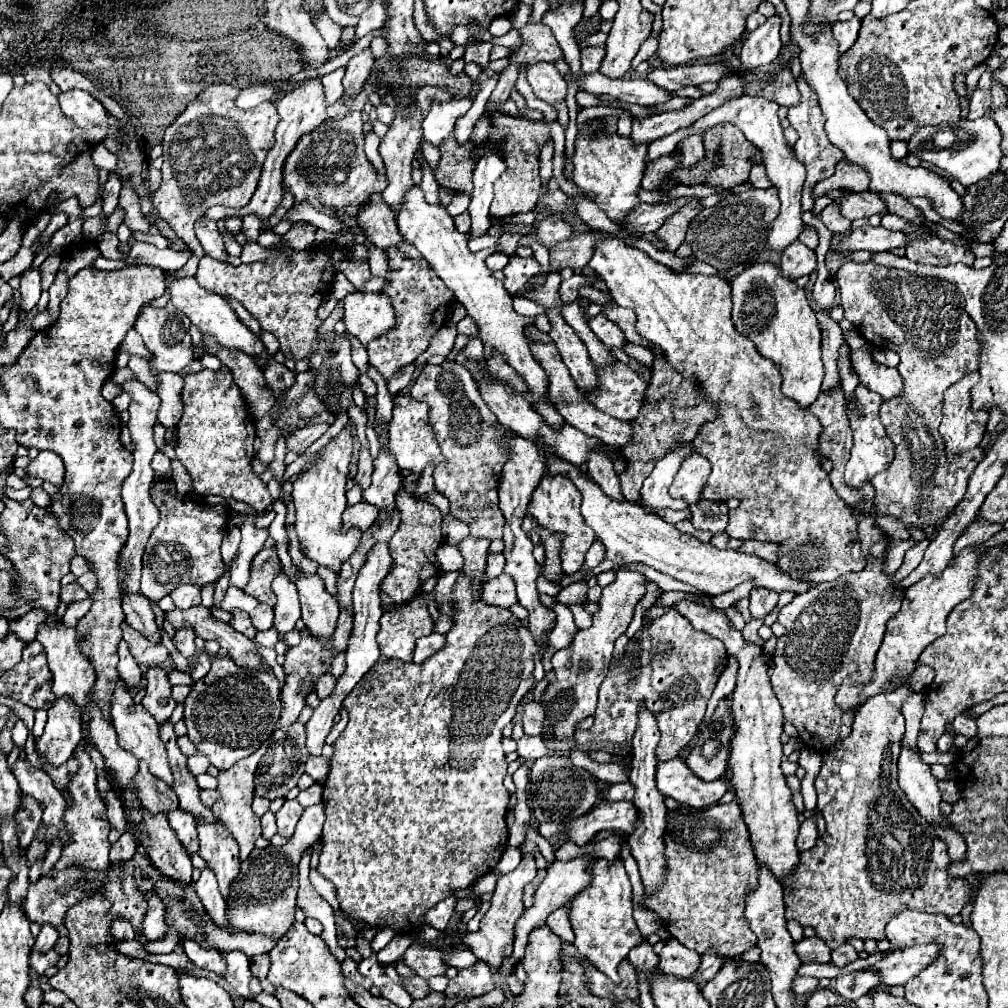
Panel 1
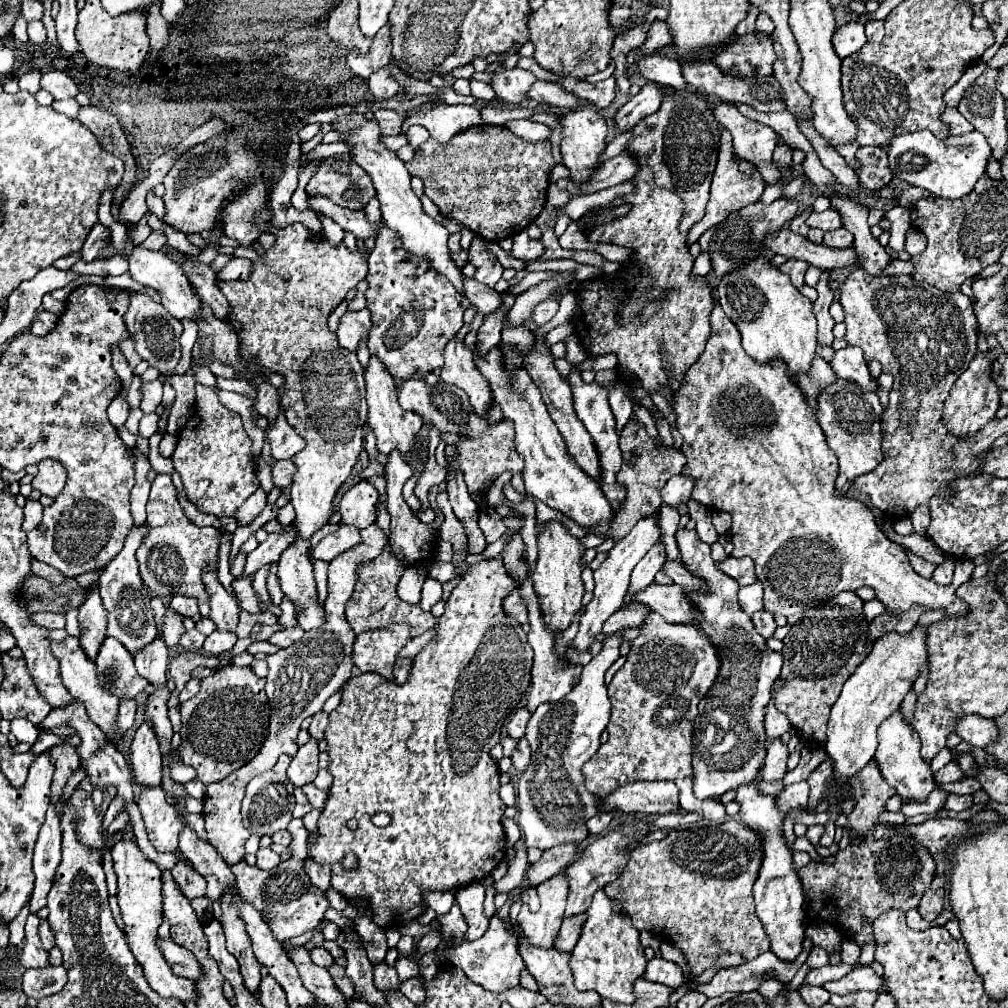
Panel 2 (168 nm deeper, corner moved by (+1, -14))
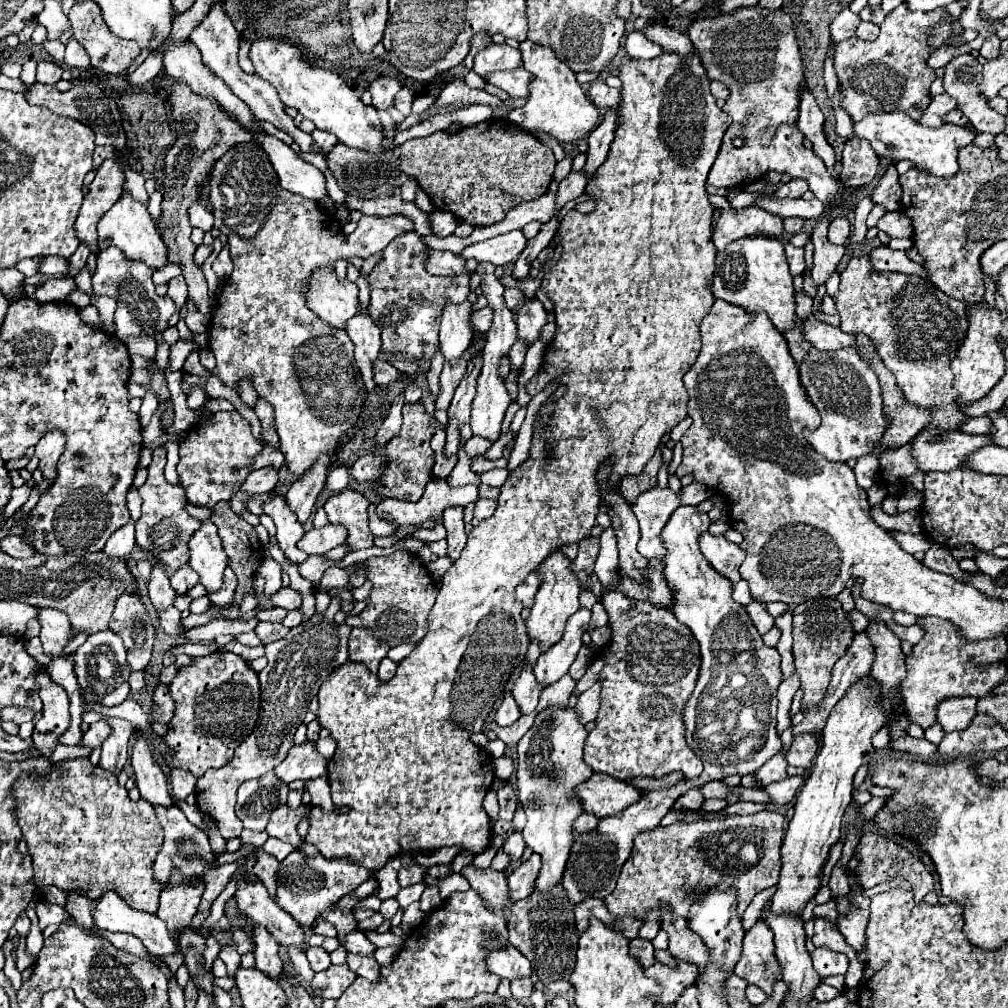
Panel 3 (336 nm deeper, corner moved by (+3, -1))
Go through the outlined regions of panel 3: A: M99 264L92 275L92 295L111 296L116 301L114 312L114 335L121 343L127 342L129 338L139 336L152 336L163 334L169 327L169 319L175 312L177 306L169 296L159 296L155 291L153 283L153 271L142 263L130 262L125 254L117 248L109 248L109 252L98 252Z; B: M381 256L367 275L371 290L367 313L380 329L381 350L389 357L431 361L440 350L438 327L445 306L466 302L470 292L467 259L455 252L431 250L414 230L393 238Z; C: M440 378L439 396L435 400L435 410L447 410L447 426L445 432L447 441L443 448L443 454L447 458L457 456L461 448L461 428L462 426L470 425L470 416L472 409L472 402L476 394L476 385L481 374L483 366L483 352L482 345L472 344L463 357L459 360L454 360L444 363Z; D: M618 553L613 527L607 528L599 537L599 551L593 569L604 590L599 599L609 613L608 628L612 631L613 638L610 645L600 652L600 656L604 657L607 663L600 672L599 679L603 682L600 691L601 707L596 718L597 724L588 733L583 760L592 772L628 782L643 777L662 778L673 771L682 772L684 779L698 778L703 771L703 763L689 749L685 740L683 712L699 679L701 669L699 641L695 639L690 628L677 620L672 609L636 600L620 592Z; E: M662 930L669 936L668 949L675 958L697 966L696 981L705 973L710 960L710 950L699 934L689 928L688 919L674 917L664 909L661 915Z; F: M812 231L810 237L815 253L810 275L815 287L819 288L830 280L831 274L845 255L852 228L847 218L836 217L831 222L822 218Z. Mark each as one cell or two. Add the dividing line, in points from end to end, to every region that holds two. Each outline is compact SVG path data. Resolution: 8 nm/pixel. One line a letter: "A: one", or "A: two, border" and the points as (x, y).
A: one
B: two, border (431, 250), (424, 263), (424, 266), (431, 273), (450, 276), (463, 273), (469, 275)
C: two, border (481, 349), (468, 360), (447, 410)
D: one
E: one
F: two, border (829, 221), (827, 239), (832, 243), (845, 245)

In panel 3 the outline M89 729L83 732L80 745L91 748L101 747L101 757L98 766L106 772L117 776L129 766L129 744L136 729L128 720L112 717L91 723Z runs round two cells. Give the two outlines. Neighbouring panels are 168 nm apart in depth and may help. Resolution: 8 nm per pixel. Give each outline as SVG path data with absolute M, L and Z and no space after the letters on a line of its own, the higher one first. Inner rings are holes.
M112 717L108 719L112 726L111 734L102 742L101 757L98 766L106 772L117 776L119 772L129 766L129 744L136 729L128 720Z
M108 719L99 720L99 722L91 723L90 725L89 729L83 732L80 745L95 750L95 748L101 747L102 742L109 737L112 726L109 725Z

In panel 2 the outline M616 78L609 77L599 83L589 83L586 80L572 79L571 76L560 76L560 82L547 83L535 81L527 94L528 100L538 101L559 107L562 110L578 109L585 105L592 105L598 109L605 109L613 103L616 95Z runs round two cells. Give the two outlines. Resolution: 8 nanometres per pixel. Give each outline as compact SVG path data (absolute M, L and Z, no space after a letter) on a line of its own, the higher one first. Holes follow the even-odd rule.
M560 76L559 83L567 92L573 92L580 99L588 101L596 110L609 107L616 97L616 78L614 76L599 81L599 83L572 79L571 76Z
M535 81L532 89L527 94L528 100L538 101L545 104L559 107L562 110L578 109L589 105L588 101L580 99L573 92L567 92L560 83L547 83L545 81Z

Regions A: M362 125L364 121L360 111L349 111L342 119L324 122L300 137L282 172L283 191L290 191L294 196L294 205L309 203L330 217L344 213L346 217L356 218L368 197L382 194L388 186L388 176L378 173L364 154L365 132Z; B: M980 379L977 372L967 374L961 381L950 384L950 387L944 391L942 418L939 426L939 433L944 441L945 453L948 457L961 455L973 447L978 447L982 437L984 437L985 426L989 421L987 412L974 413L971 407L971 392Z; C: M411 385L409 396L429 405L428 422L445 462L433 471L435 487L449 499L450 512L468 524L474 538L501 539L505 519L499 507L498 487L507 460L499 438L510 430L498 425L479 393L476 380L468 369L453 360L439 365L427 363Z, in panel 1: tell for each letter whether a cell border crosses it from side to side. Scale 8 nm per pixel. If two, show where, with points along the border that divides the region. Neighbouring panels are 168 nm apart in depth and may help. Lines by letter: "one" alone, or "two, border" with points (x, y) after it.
A: one
B: one
C: one

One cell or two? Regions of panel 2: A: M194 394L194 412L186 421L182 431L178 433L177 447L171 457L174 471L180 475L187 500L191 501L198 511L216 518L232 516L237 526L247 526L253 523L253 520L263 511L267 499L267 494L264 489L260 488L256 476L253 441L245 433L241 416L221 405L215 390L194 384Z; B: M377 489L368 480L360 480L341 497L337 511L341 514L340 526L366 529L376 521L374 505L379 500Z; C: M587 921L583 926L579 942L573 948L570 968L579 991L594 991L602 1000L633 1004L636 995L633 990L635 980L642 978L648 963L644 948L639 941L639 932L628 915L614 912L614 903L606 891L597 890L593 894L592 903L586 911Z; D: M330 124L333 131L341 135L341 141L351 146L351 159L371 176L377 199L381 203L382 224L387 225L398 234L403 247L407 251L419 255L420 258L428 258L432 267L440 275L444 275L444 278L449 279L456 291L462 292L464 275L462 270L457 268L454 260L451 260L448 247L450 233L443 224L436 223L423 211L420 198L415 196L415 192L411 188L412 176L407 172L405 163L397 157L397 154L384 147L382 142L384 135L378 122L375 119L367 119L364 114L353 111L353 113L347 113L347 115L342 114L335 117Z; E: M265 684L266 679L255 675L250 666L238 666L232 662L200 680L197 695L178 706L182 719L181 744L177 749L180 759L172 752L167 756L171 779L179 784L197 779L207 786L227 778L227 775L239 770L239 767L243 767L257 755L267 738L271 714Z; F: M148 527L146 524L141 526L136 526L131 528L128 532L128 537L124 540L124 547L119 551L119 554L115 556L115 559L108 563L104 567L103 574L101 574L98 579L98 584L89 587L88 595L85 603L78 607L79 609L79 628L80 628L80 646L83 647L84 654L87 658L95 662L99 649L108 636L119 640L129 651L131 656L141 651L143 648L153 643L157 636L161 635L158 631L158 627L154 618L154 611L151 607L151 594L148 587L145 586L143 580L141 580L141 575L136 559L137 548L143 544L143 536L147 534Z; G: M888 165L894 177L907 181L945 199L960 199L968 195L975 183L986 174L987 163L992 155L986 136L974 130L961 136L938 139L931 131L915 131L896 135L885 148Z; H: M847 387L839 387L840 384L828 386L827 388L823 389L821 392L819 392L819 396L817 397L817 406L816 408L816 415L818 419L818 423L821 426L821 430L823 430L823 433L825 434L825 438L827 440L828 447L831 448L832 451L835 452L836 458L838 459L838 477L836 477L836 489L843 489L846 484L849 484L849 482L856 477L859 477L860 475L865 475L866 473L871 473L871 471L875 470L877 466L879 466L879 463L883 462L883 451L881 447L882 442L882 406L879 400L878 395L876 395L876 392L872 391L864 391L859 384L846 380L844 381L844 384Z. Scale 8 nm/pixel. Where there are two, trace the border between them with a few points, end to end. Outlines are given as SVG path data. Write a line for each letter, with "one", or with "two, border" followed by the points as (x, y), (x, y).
A: two, border (259, 488), (244, 501), (232, 515)
B: one
C: one
D: one
E: two, border (179, 760), (188, 764), (196, 772), (196, 778)
F: two, border (98, 584), (98, 595), (102, 606), (106, 610), (105, 631), (107, 636)
G: one
H: one

